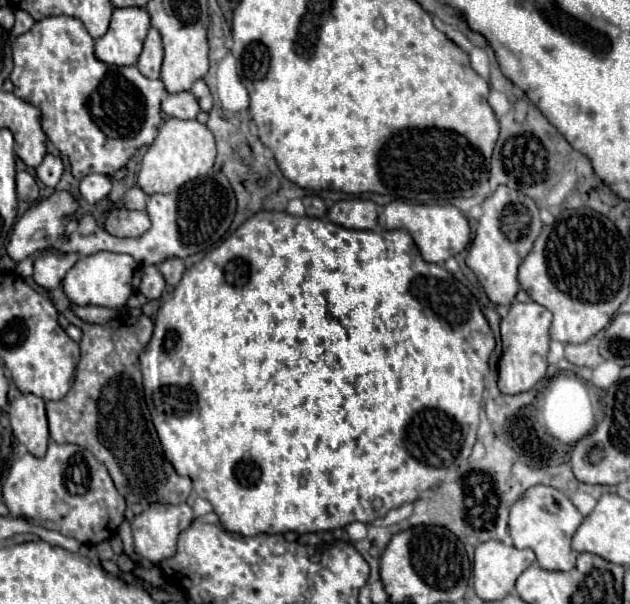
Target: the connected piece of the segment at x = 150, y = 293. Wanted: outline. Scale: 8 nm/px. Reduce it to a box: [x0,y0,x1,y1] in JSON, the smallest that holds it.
[141,265,165,299]

